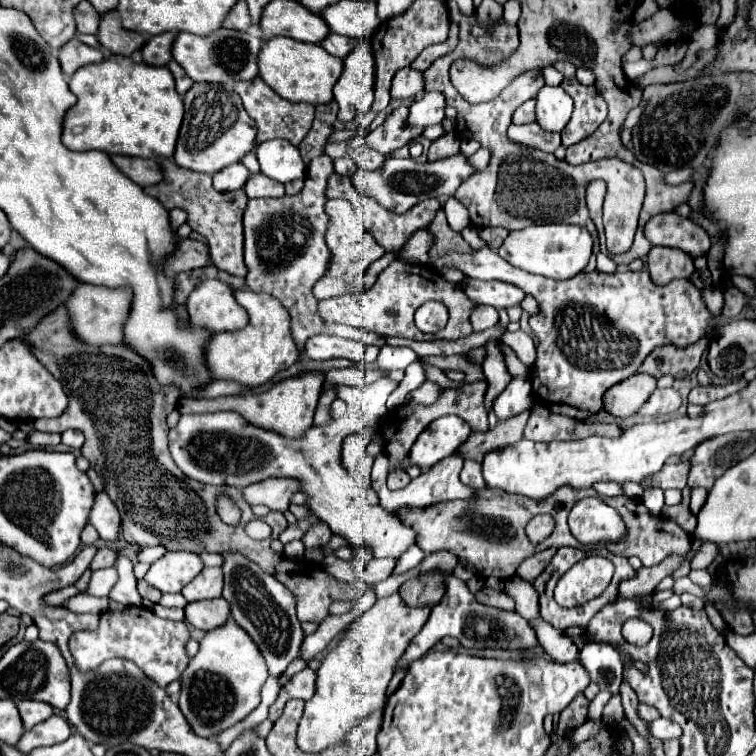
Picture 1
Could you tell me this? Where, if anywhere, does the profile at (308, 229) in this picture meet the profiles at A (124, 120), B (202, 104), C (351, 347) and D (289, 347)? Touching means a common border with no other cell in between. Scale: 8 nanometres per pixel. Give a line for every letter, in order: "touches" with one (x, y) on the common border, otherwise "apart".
A: apart
B: apart
C: touches (305, 342)
D: touches (285, 310)

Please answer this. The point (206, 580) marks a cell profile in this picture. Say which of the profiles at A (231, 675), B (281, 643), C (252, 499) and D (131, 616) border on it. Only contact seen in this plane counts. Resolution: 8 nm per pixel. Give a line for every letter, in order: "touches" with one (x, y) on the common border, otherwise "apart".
A: apart
B: touches (222, 581)
C: apart
D: apart

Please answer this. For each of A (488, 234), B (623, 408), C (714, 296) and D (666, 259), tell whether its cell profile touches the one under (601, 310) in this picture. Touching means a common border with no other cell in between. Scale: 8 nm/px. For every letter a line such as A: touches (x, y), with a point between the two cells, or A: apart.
A: touches (491, 249)
B: touches (612, 386)
C: touches (705, 303)
D: touches (664, 284)

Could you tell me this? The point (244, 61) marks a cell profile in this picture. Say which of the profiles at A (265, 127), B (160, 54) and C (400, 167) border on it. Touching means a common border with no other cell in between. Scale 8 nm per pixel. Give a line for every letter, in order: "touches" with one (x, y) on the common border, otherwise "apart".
A: touches (244, 80)
B: touches (172, 47)
C: apart

